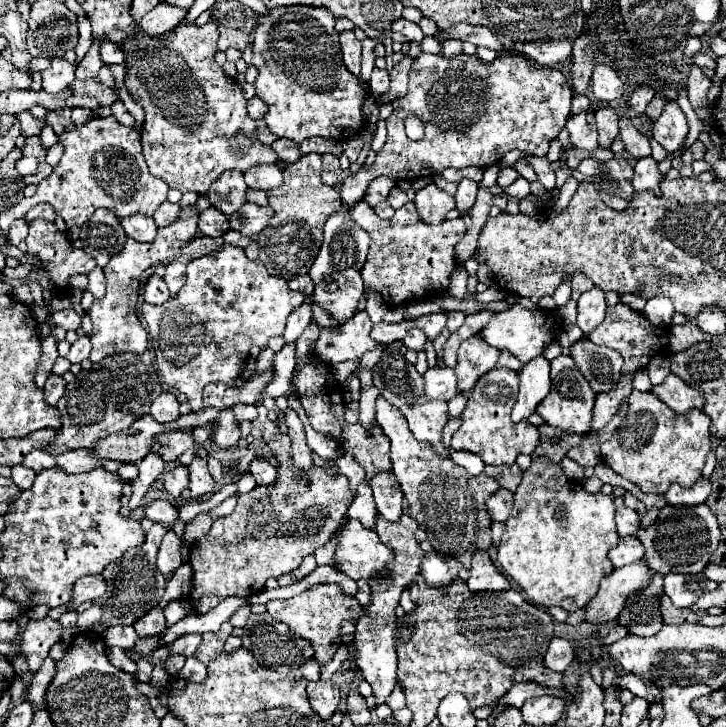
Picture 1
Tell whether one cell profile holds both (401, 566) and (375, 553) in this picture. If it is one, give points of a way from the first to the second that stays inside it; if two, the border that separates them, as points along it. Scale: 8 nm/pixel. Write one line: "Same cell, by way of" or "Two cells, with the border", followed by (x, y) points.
Two cells, with the border (371, 595), (372, 579), (380, 573), (387, 572), (389, 562), (392, 562), (394, 558), (394, 550), (391, 550), (389, 546), (381, 542), (375, 529)

